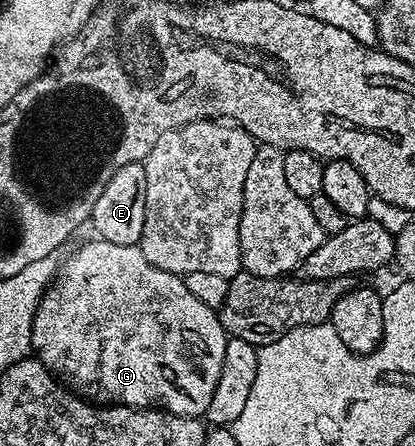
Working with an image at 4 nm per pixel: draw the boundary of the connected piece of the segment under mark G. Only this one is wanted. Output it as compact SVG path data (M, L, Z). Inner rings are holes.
M97 237L91 240L91 243L84 244L67 263L65 260L61 264L57 279L44 293L32 323L30 345L33 354L75 395L80 395L83 399L93 401L95 404L111 403L124 407L148 407L193 419L205 416L208 405L212 405L212 393L216 393L216 381L220 381L220 369L224 365L224 335L221 330L216 329L215 316L206 313L202 319L202 314L204 314L202 303L188 290L185 278L152 265L148 257L144 257L141 246L112 245L112 241L104 241Z

